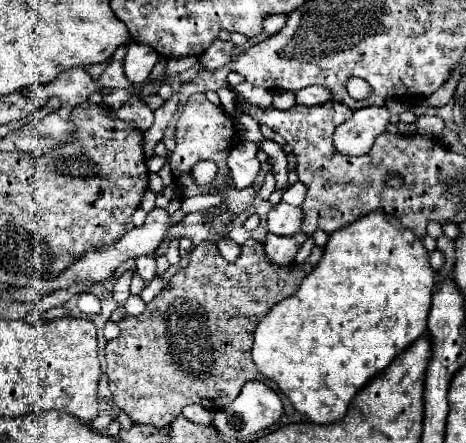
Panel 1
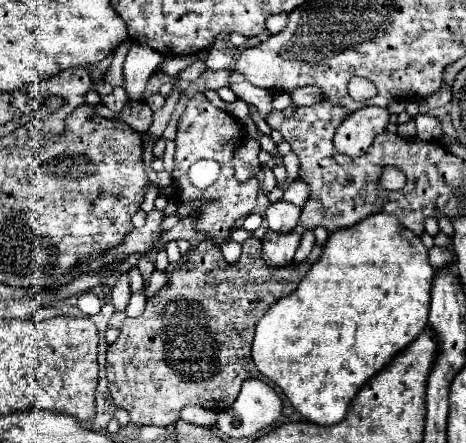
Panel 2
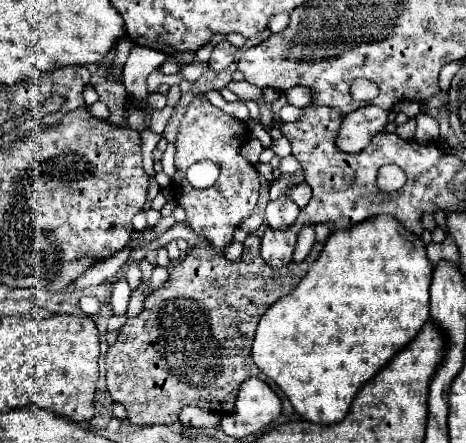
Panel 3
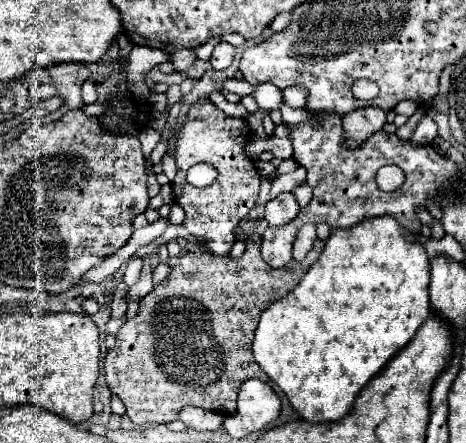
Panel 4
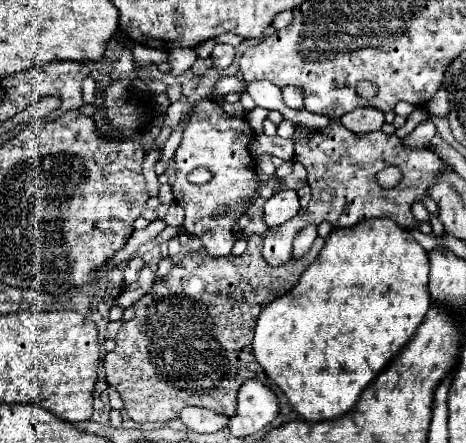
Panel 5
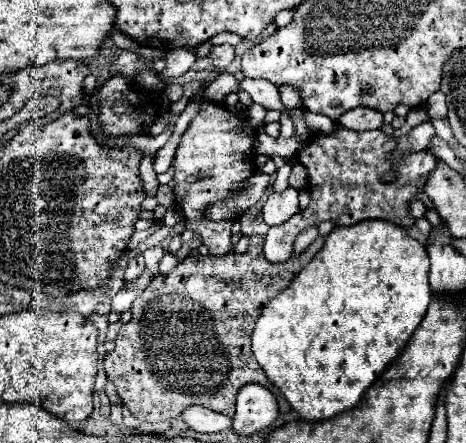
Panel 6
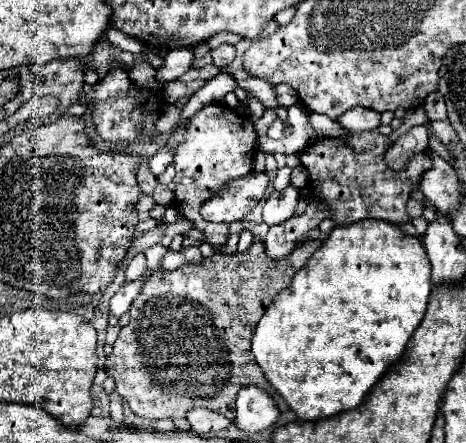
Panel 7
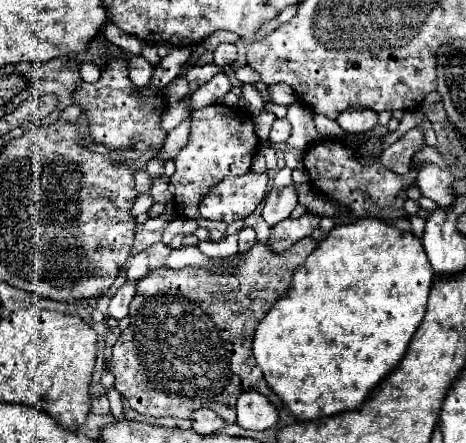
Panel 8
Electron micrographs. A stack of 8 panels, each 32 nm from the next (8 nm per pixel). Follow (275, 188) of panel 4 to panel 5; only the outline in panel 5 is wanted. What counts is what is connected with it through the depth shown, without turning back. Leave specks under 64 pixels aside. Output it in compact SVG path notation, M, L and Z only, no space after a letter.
M294 164L294 170L292 170L292 174L290 176L286 176L286 180L284 180L284 186L286 188L294 188L294 190L298 190L298 188L302 188L306 184L306 168L302 166L302 164Z

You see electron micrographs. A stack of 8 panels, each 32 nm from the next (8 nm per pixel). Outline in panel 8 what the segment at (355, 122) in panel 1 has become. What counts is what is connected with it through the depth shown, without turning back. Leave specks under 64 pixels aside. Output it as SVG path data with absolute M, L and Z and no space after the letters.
M352 108L336 118L338 126L348 134L364 134L378 126L378 114L366 108Z

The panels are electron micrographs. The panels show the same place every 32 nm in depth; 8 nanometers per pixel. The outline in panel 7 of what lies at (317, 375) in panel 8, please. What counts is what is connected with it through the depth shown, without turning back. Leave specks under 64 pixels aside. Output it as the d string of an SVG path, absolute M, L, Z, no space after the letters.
M360 220L356 224L336 226L330 232L330 236L326 238L326 242L322 242L322 246L310 256L310 260L306 262L306 266L300 268L294 274L292 284L274 298L272 306L268 306L268 310L260 318L260 322L256 326L256 332L252 336L252 354L254 354L256 362L258 362L258 366L264 370L266 380L286 400L286 404L294 410L294 414L298 418L302 418L302 420L318 420L318 418L328 418L328 416L352 410L352 408L356 408L356 406L362 404L364 396L384 376L384 372L388 368L392 368L402 358L410 336L414 334L414 330L418 328L418 324L424 318L430 290L432 290L430 262L428 262L424 246L422 246L422 242L418 238L404 234L398 226L394 226L390 222L384 222L384 220Z

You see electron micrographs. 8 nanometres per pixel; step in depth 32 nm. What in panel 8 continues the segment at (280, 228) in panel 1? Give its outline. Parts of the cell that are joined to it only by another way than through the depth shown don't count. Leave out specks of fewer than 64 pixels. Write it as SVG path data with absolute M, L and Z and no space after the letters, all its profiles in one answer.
M272 186L272 190L266 194L264 198L264 208L262 208L262 218L270 224L276 226L278 222L290 218L292 210L296 208L298 200L296 200L296 190L292 186L286 188L276 188Z

